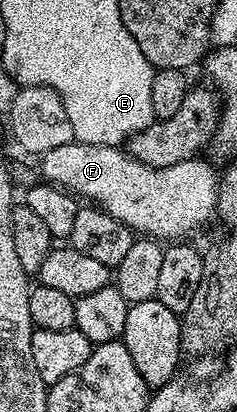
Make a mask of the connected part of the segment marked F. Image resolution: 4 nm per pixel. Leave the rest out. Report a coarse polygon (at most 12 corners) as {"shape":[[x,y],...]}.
{"shape":[[113,144],[41,153],[43,181],[135,233],[178,242],[209,222],[202,158],[153,168]]}

